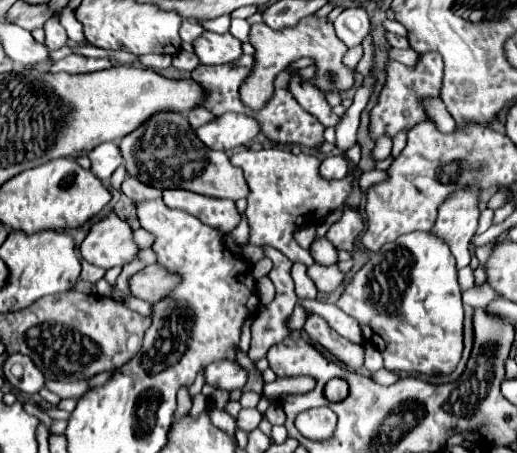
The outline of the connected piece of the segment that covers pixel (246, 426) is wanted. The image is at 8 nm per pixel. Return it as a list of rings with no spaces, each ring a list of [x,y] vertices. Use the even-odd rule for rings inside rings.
[[[241,408],[239,416],[237,416],[237,426],[239,426],[239,430],[249,434],[249,432],[253,432],[259,426],[261,418],[263,416],[255,408]]]

